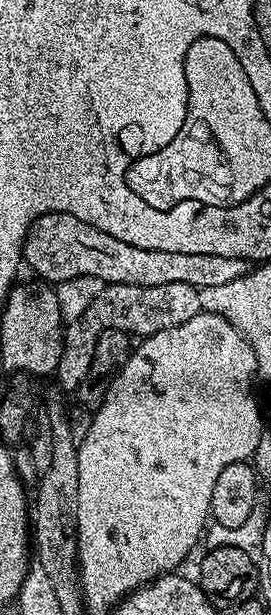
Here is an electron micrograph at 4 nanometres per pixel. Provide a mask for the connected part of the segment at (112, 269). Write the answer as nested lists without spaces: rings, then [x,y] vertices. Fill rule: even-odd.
[[[44,213],[33,222],[25,237],[23,261],[26,266],[30,265],[38,273],[34,273],[38,278],[49,283],[60,283],[67,279],[75,279],[79,275],[95,275],[95,279],[103,279],[110,285],[131,283],[139,287],[163,287],[163,283],[191,283],[199,290],[232,283],[251,269],[250,262],[231,255],[193,255],[184,251],[133,247],[131,243],[123,243],[123,239],[115,239],[99,231],[94,225],[83,223],[83,219],[75,219],[75,215],[66,213]]]

